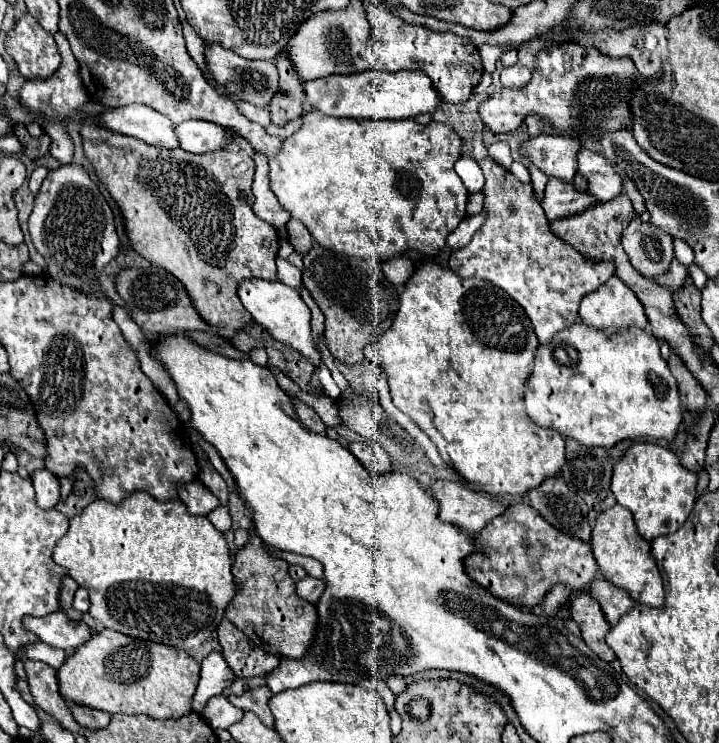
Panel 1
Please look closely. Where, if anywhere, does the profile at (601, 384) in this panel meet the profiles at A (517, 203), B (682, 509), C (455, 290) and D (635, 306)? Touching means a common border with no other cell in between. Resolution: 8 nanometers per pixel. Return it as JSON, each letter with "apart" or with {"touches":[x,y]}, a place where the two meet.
{"A":{"touches":[558,331]},"B":{"touches":[650,439]},"C":{"touches":[524,406]},"D":{"touches":[611,326]}}

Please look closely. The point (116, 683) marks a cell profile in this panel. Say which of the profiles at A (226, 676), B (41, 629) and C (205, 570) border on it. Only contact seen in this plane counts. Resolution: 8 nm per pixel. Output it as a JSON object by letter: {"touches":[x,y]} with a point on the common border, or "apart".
{"A":{"touches":[195,689]},"B":{"touches":[82,644]},"C":{"touches":[144,639]}}

